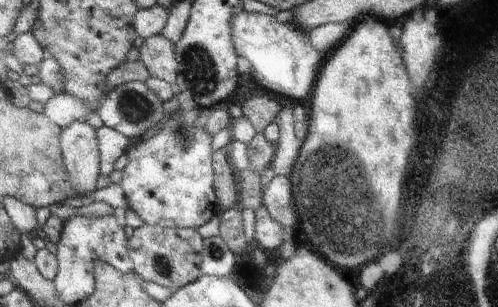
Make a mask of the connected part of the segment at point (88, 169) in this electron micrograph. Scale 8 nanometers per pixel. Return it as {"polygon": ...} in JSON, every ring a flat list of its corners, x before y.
{"polygon":[[83,121,73,122,62,129,61,144,77,195,90,195,97,191,102,172,98,130]]}

